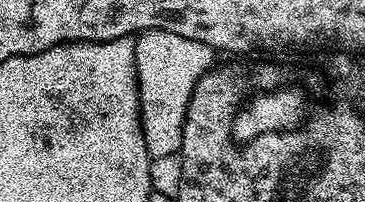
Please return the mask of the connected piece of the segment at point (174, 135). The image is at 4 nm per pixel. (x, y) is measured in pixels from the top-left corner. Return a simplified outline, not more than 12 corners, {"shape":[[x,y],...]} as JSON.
{"shape":[[168,31],[135,39],[139,119],[152,160],[178,156],[216,52]]}

